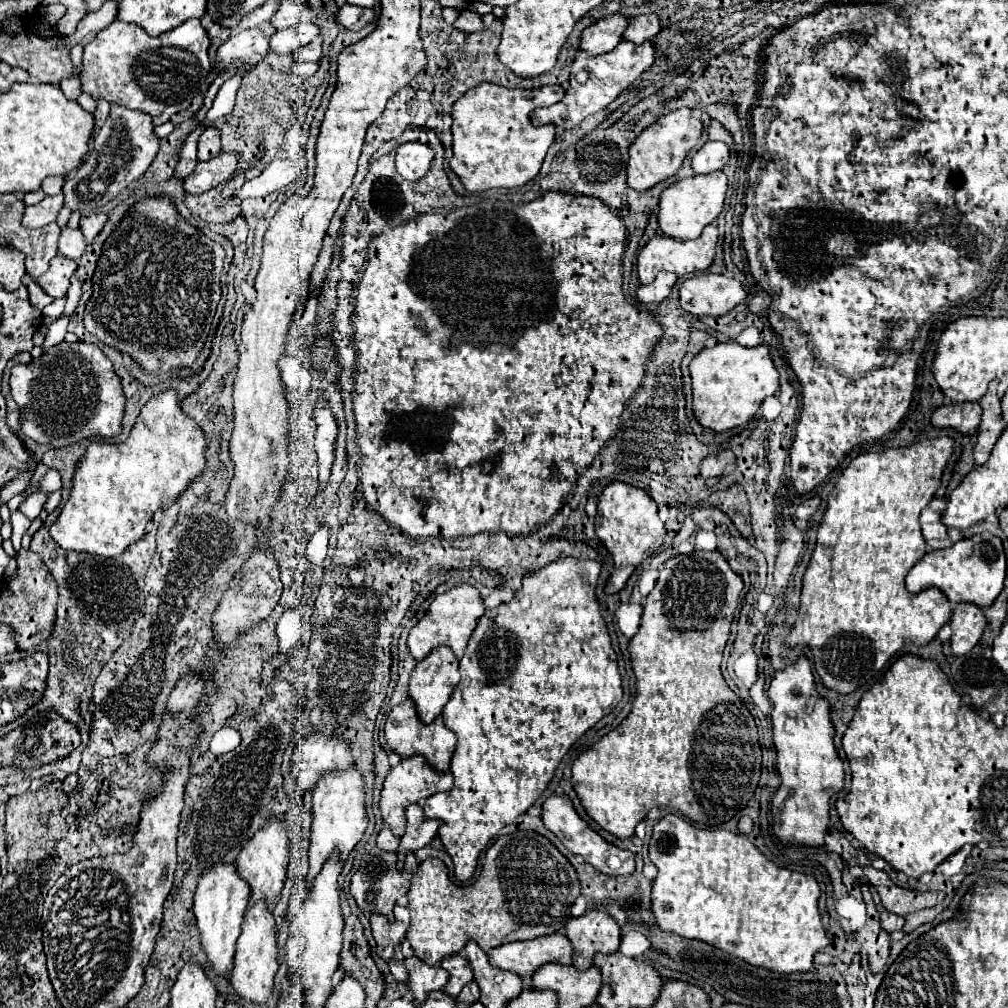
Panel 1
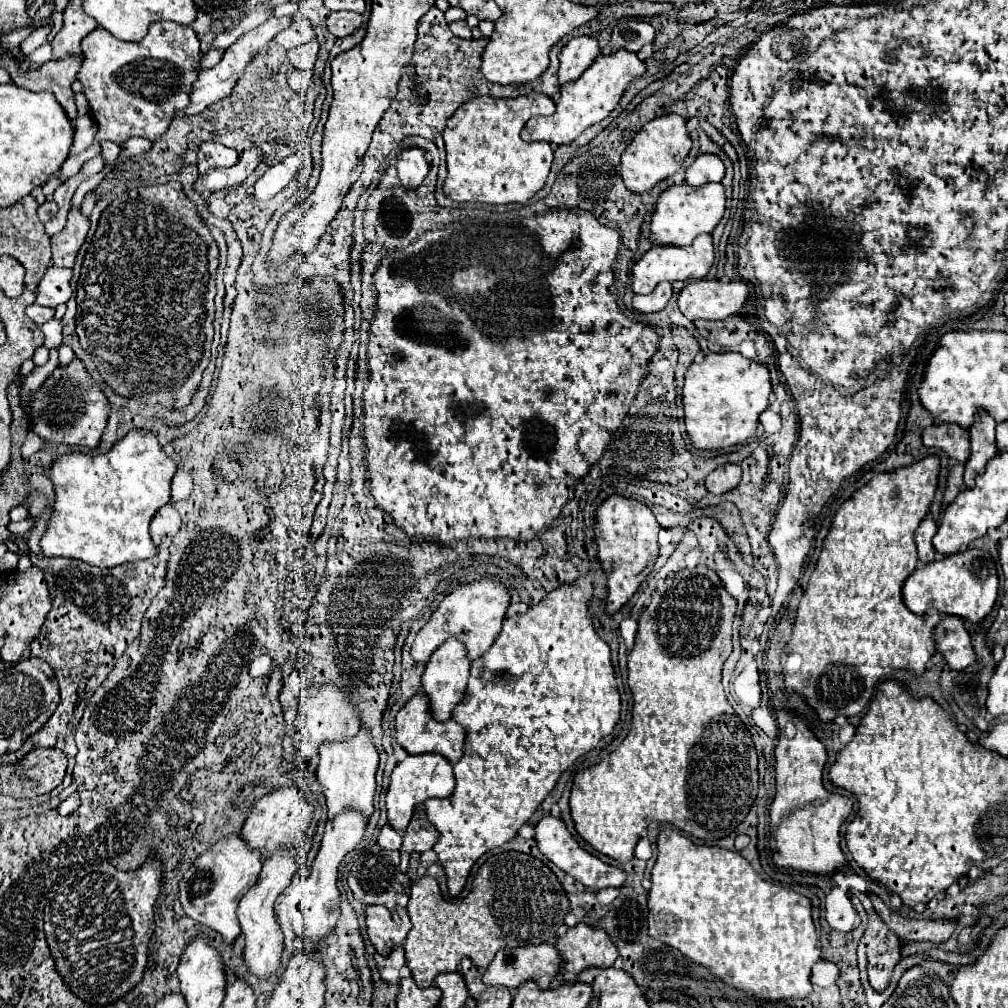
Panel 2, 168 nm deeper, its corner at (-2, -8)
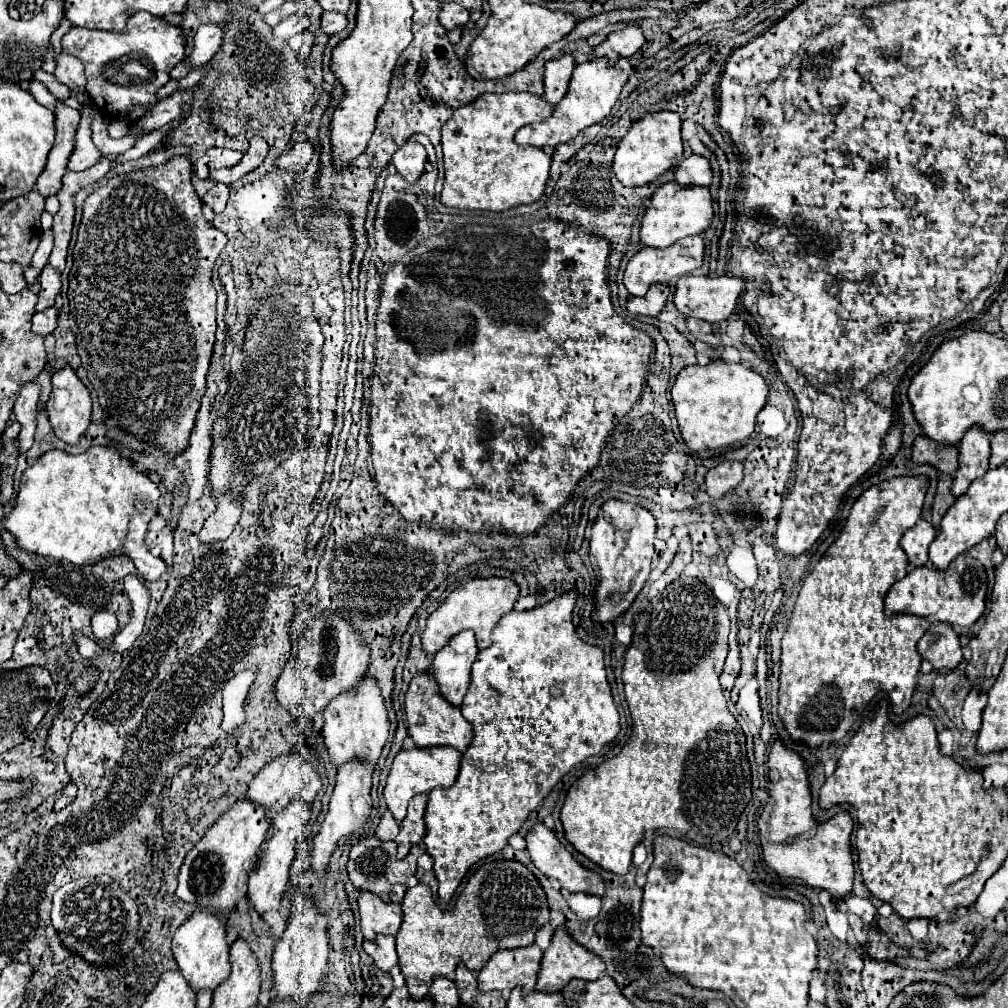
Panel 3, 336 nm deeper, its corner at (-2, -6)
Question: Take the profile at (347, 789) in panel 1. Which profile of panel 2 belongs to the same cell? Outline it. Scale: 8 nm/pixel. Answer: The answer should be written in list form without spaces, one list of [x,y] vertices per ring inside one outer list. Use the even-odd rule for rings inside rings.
[[[361,727],[359,733],[351,739],[325,741],[319,747],[317,779],[323,785],[323,791],[325,791],[325,797],[327,797],[327,807],[329,807],[327,817],[329,819],[331,819],[331,815],[337,815],[345,807],[355,807],[365,817],[371,817],[377,763],[379,763],[379,753],[375,749],[375,743],[373,743],[373,737],[371,737],[369,729],[365,729],[365,727]]]

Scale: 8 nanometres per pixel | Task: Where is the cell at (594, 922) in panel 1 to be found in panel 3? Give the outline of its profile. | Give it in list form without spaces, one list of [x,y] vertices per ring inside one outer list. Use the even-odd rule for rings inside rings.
[[[559,927],[541,959],[537,991],[561,991],[575,977],[593,981],[603,973],[605,963]]]

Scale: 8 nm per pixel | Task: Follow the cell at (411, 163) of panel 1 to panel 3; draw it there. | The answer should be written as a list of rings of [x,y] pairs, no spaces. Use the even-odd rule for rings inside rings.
[[[407,141],[403,147],[399,147],[393,155],[393,165],[397,167],[397,171],[403,175],[405,181],[413,183],[417,181],[423,171],[425,171],[425,161],[427,161],[427,153],[425,147],[413,141]]]

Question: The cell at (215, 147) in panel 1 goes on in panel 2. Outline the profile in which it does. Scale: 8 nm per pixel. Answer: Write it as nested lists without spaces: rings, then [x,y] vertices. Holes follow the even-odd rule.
[[[203,143],[199,147],[197,169],[203,175],[213,167],[233,167],[237,161],[239,161],[239,153],[235,149],[229,149],[221,143]]]

